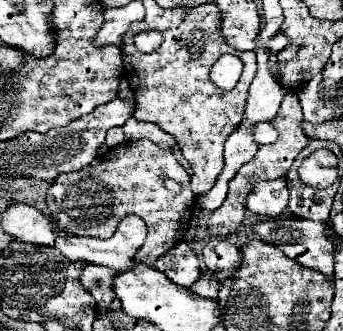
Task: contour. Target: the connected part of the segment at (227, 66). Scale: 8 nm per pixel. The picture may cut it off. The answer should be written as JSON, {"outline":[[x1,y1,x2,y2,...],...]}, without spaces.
{"outline":[[223,54,211,68,211,82,223,90,231,90,243,70,243,62,233,54]]}

